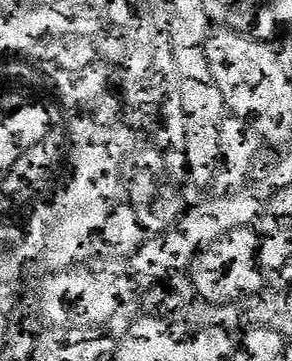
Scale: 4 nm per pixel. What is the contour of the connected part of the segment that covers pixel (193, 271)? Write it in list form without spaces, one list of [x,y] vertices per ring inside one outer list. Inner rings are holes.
[[[250,227],[240,228],[222,240],[216,241],[208,249],[199,252],[188,270],[189,282],[194,292],[204,301],[213,303],[237,303],[239,299],[263,290],[262,269],[258,266],[258,248],[260,236]]]

